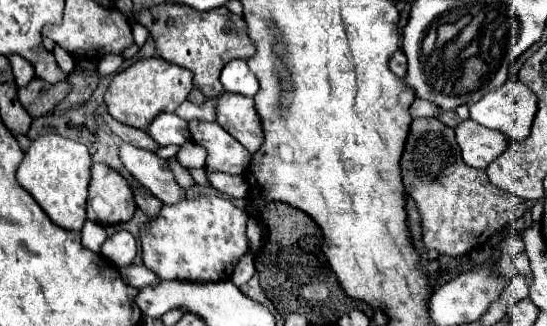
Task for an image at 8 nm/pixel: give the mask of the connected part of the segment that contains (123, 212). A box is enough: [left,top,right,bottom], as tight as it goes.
[86,164,136,224]

